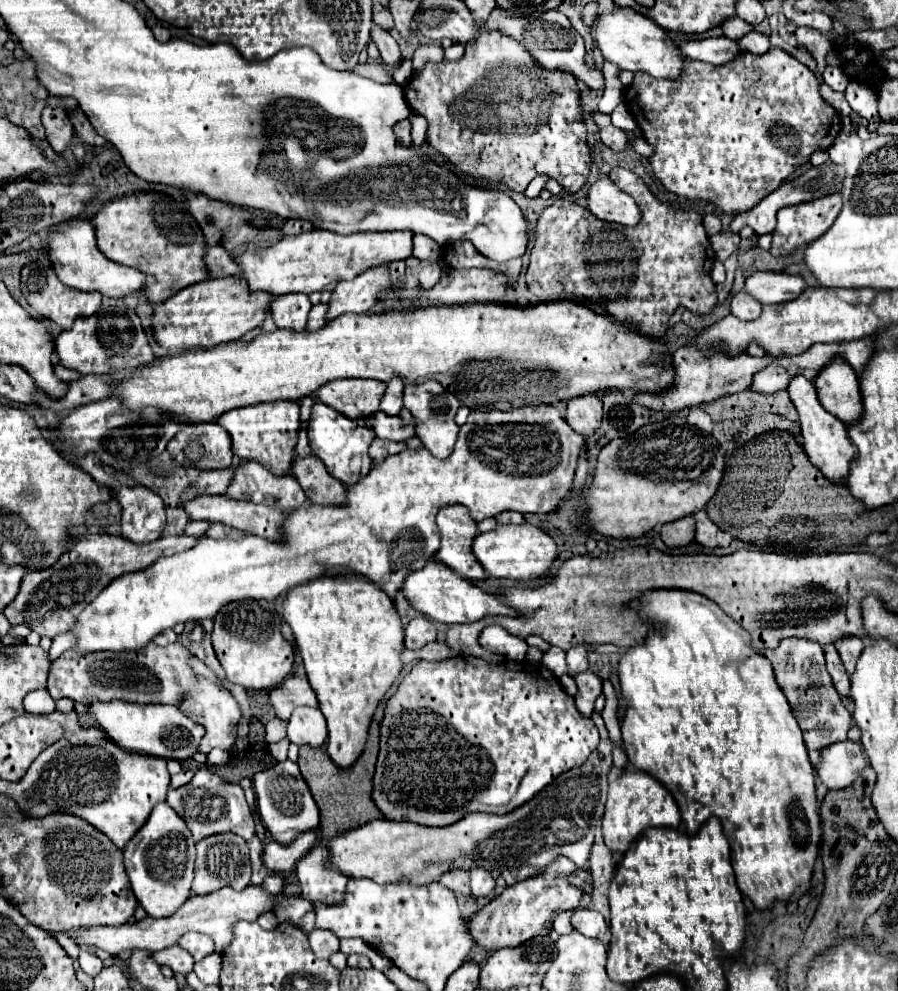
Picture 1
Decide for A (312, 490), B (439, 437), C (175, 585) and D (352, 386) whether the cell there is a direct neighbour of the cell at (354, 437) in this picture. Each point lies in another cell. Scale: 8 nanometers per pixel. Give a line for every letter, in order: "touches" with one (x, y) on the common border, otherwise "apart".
A: touches (327, 469)
B: apart
C: touches (361, 476)
D: touches (335, 409)

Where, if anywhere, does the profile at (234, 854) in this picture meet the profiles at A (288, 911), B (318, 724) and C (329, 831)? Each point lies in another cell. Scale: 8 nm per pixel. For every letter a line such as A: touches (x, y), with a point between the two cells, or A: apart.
A: apart
B: apart
C: apart

